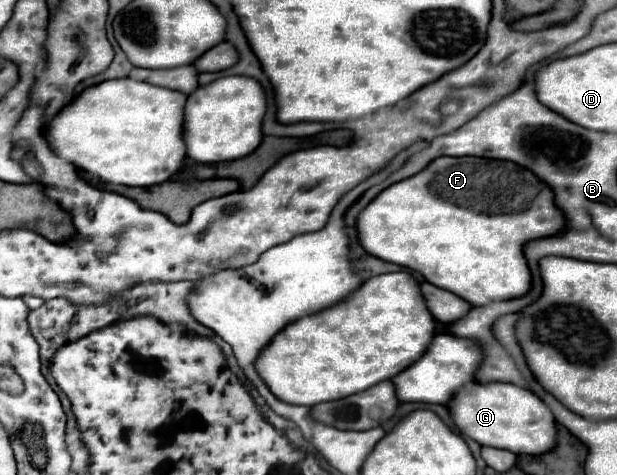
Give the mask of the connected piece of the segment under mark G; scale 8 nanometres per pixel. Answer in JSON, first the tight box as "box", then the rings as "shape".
{"box":[450,383,556,457],"shape":[[[474,383],[460,389],[450,401],[450,413],[454,423],[478,441],[482,447],[506,449],[514,455],[540,457],[556,447],[556,421],[546,403],[532,391],[510,383]]]}

